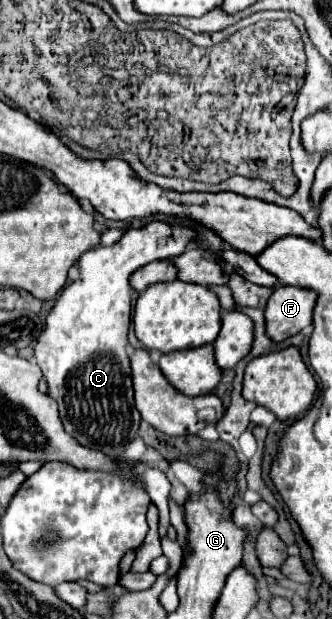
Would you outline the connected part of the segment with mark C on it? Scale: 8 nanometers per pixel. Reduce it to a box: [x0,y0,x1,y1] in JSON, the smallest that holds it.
[35,222,195,456]

